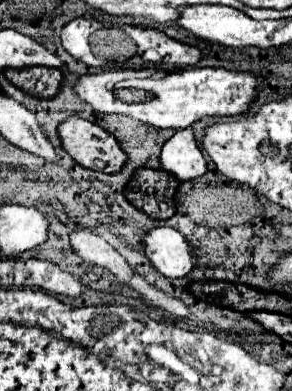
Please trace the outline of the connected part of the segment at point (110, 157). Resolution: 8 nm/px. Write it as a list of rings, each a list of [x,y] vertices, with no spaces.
[[[76,115],[58,125],[58,137],[62,149],[86,169],[116,173],[126,161],[118,141],[108,131]]]

